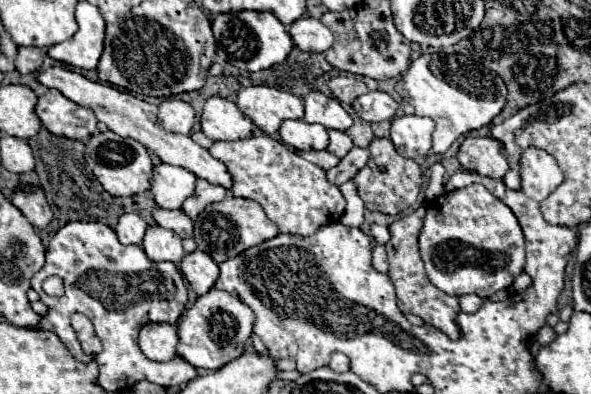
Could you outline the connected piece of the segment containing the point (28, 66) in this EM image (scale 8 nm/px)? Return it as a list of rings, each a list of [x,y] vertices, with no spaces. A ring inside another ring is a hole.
[[[18,47],[18,57],[16,57],[16,69],[26,75],[26,73],[34,73],[42,67],[42,49],[38,47]]]

